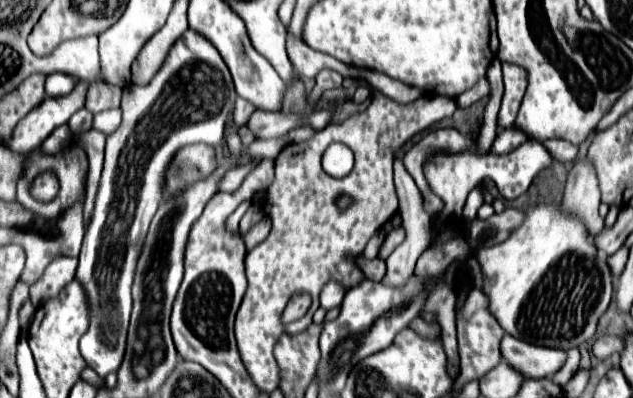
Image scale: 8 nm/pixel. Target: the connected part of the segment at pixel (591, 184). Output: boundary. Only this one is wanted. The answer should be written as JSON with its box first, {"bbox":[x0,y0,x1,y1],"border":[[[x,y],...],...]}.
{"bbox":[563,157,603,235],"border":[[[589,157],[577,159],[567,175],[563,203],[565,209],[577,213],[577,217],[581,217],[585,225],[589,225],[589,233],[595,235],[603,229],[603,219],[599,217],[597,211],[599,201],[601,201],[601,191],[599,191],[593,161]]]}

